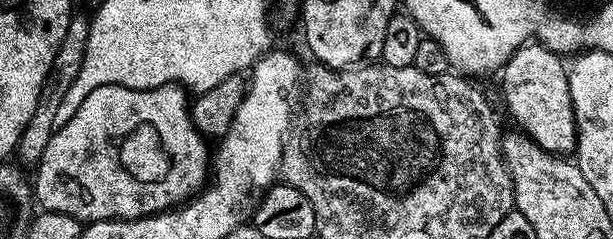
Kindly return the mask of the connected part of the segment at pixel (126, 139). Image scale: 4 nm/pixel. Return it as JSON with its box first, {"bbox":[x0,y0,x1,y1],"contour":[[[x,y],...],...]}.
{"bbox":[36,85,211,221],"contour":[[[103,85],[99,89],[95,89],[95,93],[91,93],[91,97],[87,97],[87,101],[83,101],[83,105],[79,105],[79,110],[75,112],[75,117],[71,117],[68,125],[54,131],[40,163],[36,164],[36,202],[47,211],[58,211],[82,221],[96,221],[98,219],[141,219],[145,215],[155,215],[158,211],[170,210],[186,202],[190,197],[196,196],[197,192],[205,186],[207,176],[211,171],[211,147],[209,151],[208,145],[205,144],[208,143],[206,136],[202,135],[194,125],[190,107],[190,96],[187,94],[186,88],[180,85],[156,87],[153,91],[127,89],[119,85]]]}

